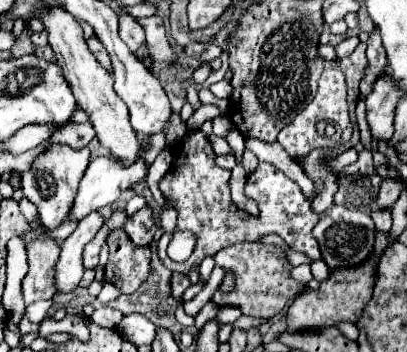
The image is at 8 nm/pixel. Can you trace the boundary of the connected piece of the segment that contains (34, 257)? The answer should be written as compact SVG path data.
M32 228L22 236L28 244L28 264L30 270L22 282L24 302L32 304L36 300L46 300L54 296L54 262L60 254L60 244L48 236L44 228Z

